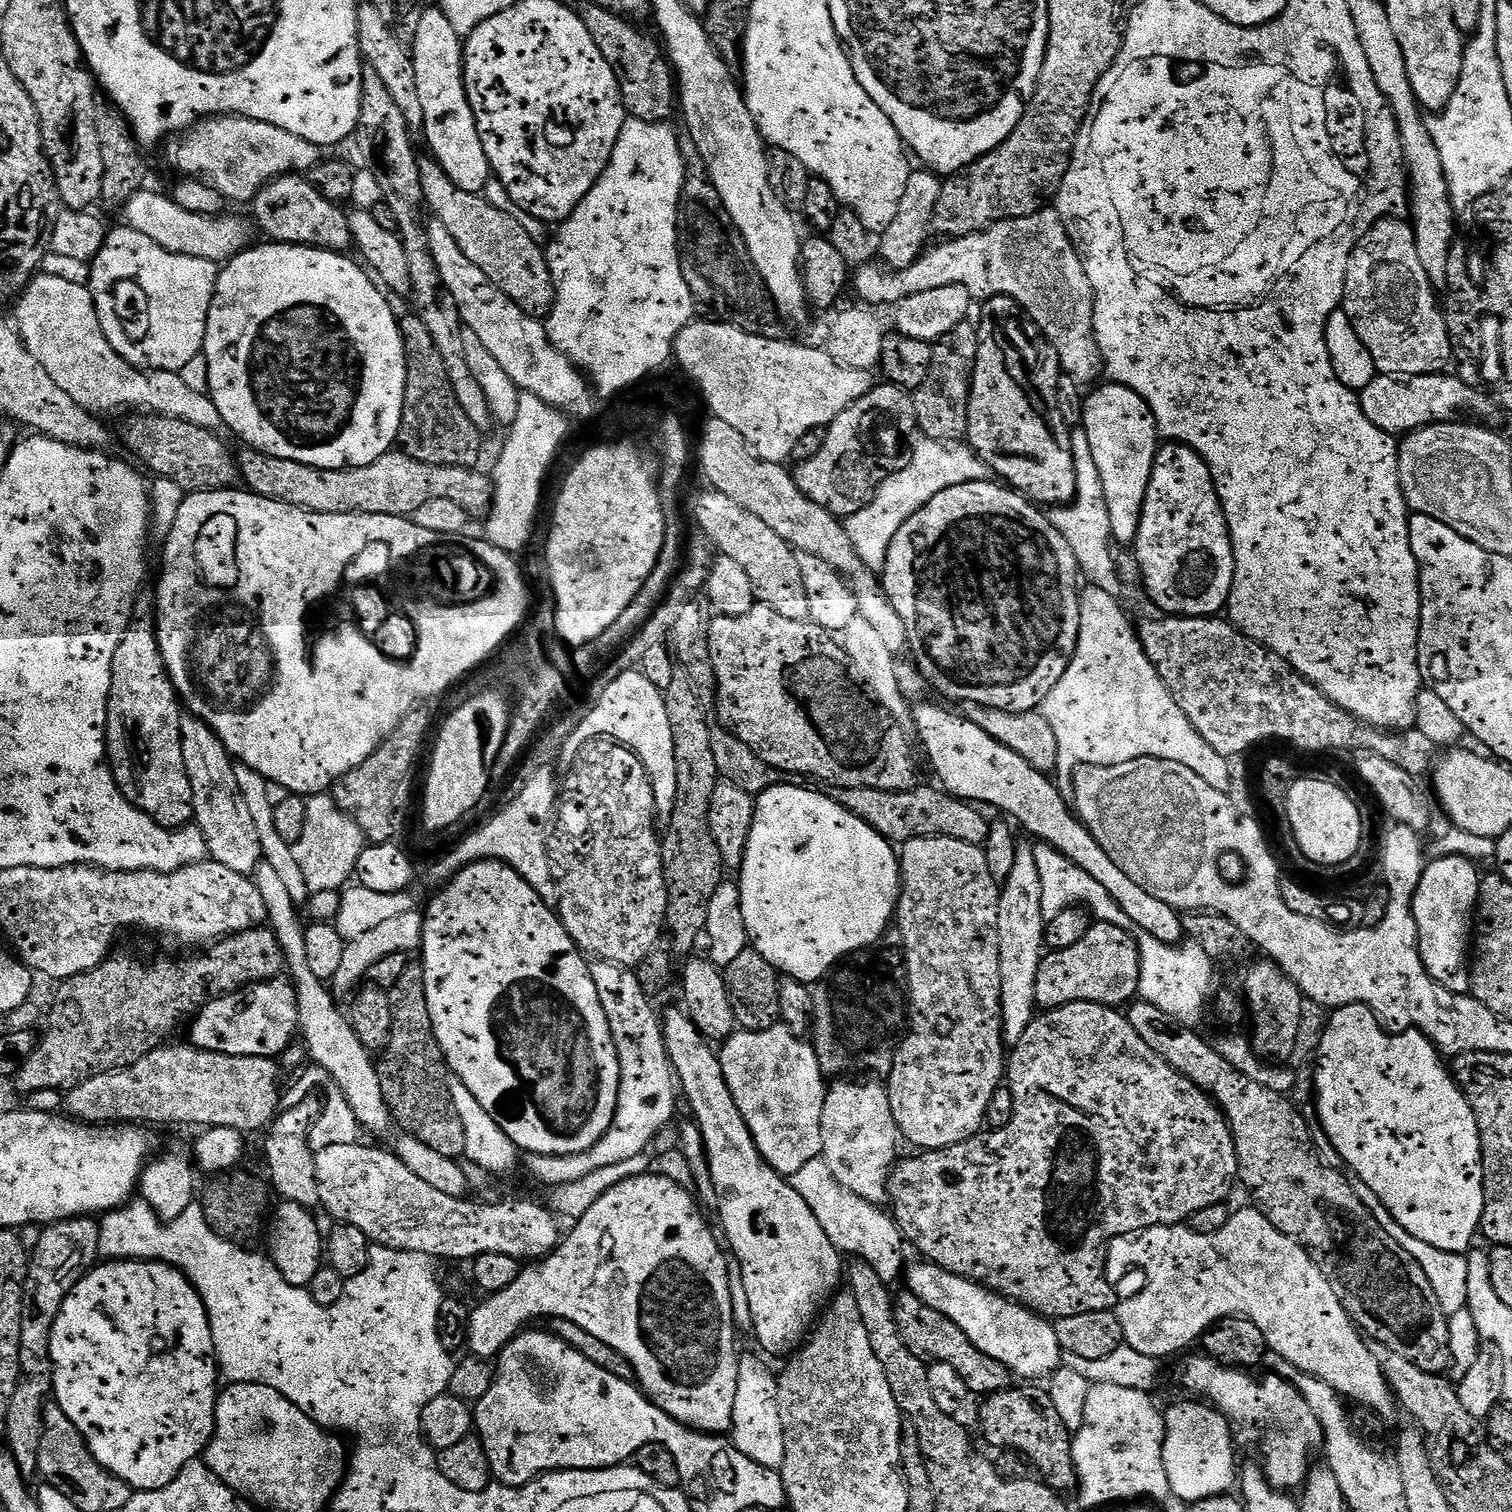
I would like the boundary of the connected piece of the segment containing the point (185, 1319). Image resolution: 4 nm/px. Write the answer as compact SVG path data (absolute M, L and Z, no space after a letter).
M114 1260L97 1263L91 1270L85 1271L80 1281L72 1287L72 1293L66 1298L66 1302L62 1302L50 1334L50 1358L54 1402L83 1434L96 1461L110 1474L122 1478L122 1482L126 1482L136 1492L153 1492L166 1487L190 1461L197 1459L211 1442L216 1425L218 1395L216 1351L212 1345L212 1331L203 1298L179 1268L173 1268L171 1264L159 1260Z

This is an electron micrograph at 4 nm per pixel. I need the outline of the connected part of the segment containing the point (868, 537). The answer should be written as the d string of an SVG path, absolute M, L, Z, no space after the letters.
M920 434L911 441L910 455L899 472L892 473L876 490L876 495L862 510L847 517L846 528L852 540L852 551L856 559L868 568L876 570L888 556L888 544L894 534L915 514L934 494L942 494L950 486L964 484L967 480L987 480L990 469L981 457L964 442L931 440Z

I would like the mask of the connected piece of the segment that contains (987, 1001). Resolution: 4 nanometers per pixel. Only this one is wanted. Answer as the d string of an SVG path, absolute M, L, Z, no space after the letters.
M927 836L908 840L899 849L898 859L900 861L900 899L896 902L894 924L895 927L900 927L900 936L904 939L902 951L906 969L906 1031L899 1041L896 1057L892 1062L892 1070L887 1073L886 1087L897 1133L903 1139L905 1136L916 1147L913 1149L931 1150L961 1144L969 1140L971 1136L979 1136L985 1127L986 1106L990 1106L994 1094L1001 1091L1002 1081L1006 1076L1006 1041L1000 1018L1002 978L1000 977L1000 943L998 942L998 902L1001 885L990 874L990 866L986 866L986 854L983 847L970 842L962 842L958 838Z

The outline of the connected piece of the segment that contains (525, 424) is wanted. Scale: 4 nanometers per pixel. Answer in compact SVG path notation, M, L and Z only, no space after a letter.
M525 395L518 406L518 418L510 426L512 432L500 457L496 460L496 469L490 472L494 485L492 489L492 507L486 513L488 521L484 524L483 535L496 548L509 554L517 554L528 544L532 536L532 523L536 520L536 511L540 508L540 491L544 488L544 475L568 432L565 413L554 408L536 396Z

